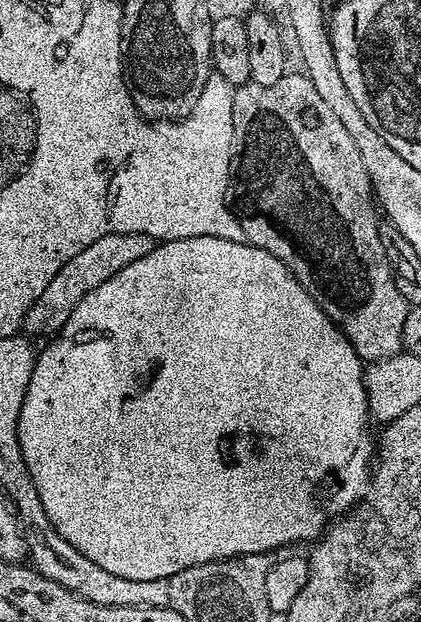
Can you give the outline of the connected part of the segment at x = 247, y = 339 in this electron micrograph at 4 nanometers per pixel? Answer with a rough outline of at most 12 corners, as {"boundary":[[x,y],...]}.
{"boundary":[[157,243],[39,349],[53,530],[138,582],[319,541],[365,365],[274,254]]}

